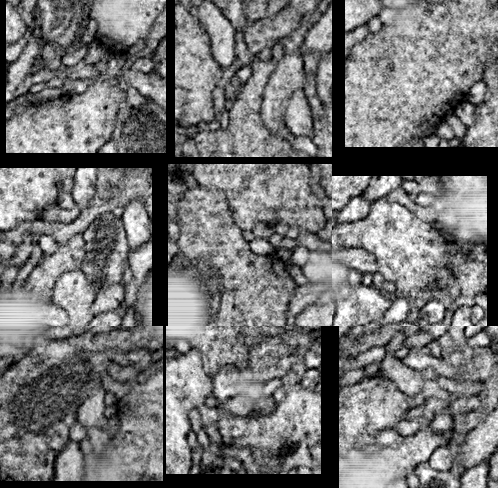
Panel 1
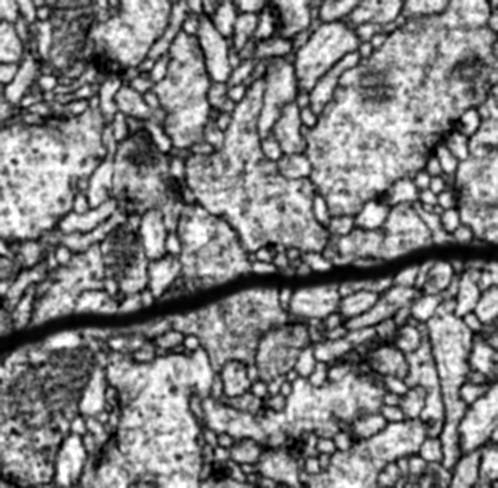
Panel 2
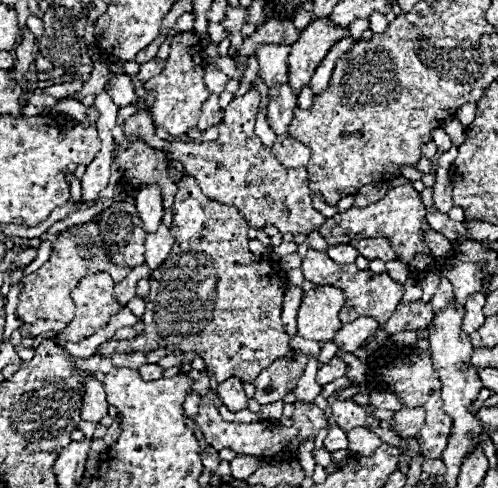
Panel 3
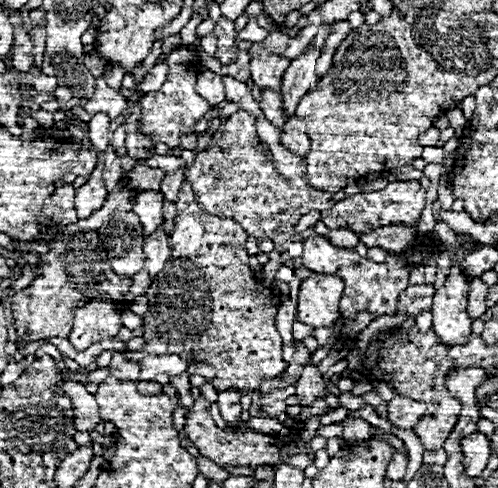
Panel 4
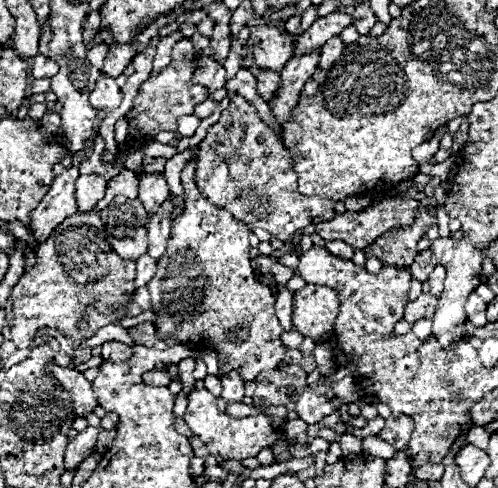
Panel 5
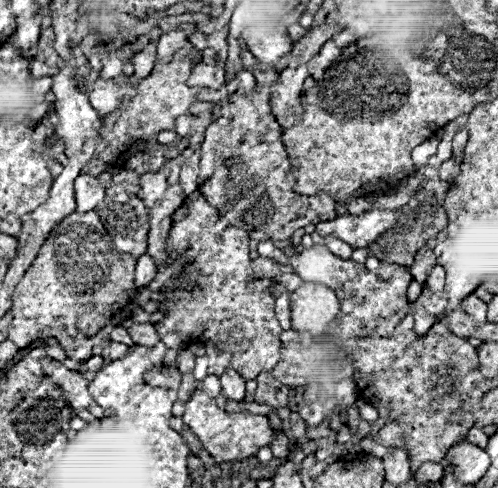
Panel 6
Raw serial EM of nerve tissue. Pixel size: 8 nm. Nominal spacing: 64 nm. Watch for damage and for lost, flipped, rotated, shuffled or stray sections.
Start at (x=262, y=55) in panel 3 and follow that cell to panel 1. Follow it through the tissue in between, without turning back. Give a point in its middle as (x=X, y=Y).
(x=290, y=78)

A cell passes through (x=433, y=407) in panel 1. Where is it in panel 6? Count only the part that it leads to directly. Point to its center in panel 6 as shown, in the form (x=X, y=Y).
(x=391, y=435)

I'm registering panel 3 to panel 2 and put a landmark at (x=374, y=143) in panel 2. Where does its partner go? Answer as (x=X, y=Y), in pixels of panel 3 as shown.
(x=371, y=129)

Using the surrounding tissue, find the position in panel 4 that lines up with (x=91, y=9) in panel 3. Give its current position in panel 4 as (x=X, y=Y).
(x=89, y=21)

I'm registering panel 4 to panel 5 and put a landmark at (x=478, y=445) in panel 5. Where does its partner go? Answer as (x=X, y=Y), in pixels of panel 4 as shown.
(x=480, y=433)

